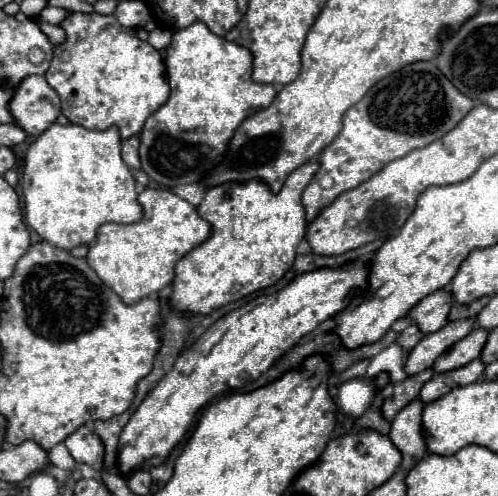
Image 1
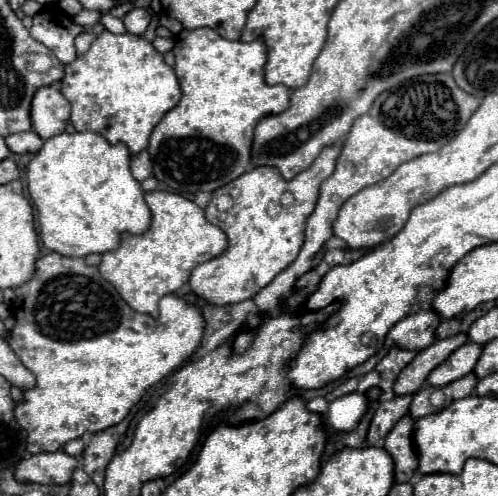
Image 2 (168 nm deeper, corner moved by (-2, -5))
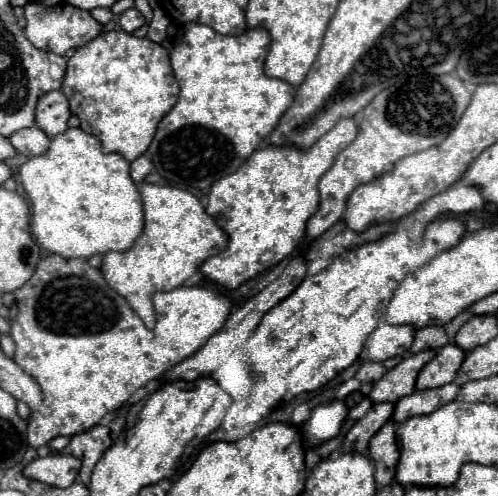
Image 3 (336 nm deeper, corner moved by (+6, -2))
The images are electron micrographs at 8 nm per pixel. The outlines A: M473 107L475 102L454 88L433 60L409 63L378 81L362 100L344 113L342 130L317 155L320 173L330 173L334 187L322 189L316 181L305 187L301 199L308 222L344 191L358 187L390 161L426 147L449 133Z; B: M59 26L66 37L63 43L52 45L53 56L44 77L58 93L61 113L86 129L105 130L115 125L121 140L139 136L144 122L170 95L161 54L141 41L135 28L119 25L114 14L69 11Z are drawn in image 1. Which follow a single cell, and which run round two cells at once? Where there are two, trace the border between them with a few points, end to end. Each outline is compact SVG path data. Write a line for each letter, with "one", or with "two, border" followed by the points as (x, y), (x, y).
A: one
B: one

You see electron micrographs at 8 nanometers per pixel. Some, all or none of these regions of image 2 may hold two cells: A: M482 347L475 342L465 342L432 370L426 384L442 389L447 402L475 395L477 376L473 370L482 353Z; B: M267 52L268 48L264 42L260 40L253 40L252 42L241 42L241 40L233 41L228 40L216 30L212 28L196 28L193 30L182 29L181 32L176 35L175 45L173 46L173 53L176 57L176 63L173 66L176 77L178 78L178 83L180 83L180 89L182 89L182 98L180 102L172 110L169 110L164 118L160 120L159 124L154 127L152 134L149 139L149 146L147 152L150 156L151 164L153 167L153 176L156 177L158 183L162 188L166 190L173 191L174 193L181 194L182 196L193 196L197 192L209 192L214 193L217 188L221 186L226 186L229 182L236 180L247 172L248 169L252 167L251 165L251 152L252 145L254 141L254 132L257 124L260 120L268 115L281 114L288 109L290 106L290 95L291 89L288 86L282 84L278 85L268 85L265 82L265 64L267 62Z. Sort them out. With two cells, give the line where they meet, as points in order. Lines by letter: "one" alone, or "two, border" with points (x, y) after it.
A: two, border (472, 373), (466, 373), (442, 388)
B: one

